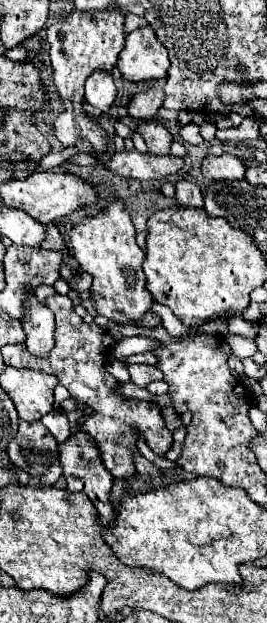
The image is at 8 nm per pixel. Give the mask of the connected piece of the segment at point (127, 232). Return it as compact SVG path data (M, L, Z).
M112 202L102 214L84 218L70 230L70 248L82 270L92 274L92 296L96 300L98 314L118 324L138 326L148 312L152 312L154 298L148 296L144 286L144 272L140 268L144 250L134 240L136 230L126 214L122 202Z

